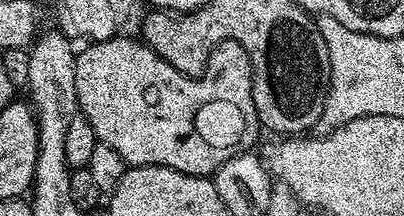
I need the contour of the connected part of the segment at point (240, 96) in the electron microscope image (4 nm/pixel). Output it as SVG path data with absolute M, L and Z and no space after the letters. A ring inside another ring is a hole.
M115 36L105 39L103 42L92 42L83 45L81 47L83 50L79 49L77 51L74 59L74 67L76 68L76 100L78 101L80 113L86 117L88 124L92 124L92 132L96 132L99 143L112 148L112 152L120 152L120 156L126 161L127 167L163 166L164 168L172 168L176 172L184 172L185 174L210 176L213 175L214 171L221 168L225 162L232 160L238 154L247 153L253 147L250 145L258 138L260 123L258 121L254 97L252 96L254 69L252 68L252 60L248 56L244 44L240 44L236 40L224 40L220 44L216 44L216 48L208 56L206 70L201 76L187 78L186 75L181 74L176 68L172 68L172 64L164 61L151 46L146 45L145 41L139 40L137 37L135 37L136 39L122 37Z

